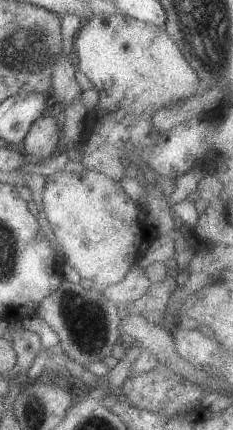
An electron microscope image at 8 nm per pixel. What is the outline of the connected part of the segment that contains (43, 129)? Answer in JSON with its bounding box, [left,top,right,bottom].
[23,116,60,161]

